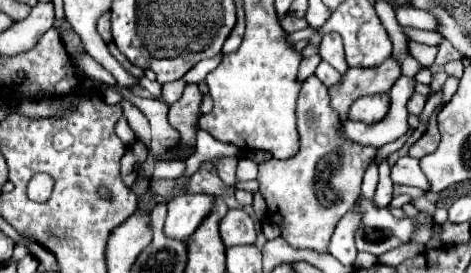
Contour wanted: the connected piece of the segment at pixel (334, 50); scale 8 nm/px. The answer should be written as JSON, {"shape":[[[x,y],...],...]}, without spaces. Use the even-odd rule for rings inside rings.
{"shape":[[[325,33],[323,35],[323,41],[319,45],[319,55],[329,65],[333,65],[341,75],[349,69],[349,65],[345,61],[345,53],[343,53],[343,43],[341,43],[341,37],[337,33]]]}

